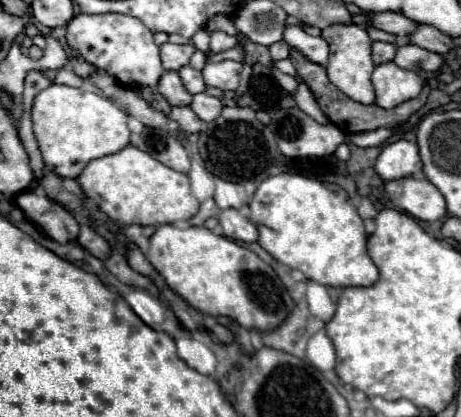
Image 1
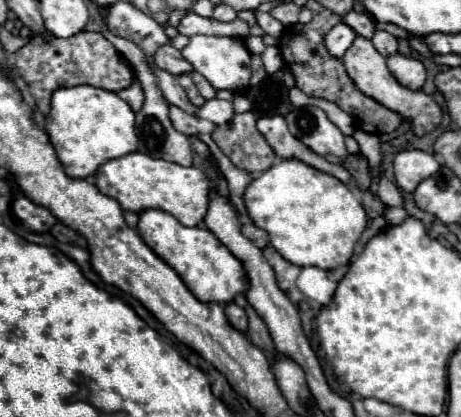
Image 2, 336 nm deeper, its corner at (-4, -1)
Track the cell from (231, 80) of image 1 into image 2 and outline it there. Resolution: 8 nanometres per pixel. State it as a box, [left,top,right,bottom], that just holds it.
[181,34,251,92]

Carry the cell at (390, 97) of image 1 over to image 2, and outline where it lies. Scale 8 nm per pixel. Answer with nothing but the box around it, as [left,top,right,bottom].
[387,52,427,90]

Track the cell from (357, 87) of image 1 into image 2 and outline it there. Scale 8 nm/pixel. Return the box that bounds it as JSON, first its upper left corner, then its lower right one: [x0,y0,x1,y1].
[343,36,443,136]

